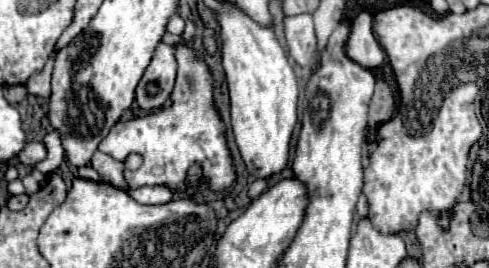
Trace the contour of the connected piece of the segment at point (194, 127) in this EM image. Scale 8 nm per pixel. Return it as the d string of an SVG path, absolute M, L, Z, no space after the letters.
M185 39L175 43L175 57L179 69L175 89L171 93L171 105L143 117L115 123L109 135L101 141L99 151L109 153L117 161L125 161L131 151L143 155L143 165L137 171L125 171L129 189L143 185L163 185L173 195L185 195L189 189L187 171L191 165L199 165L203 171L199 181L209 185L211 191L223 191L235 181L235 165L227 145L225 125L215 107L211 69L205 61L199 59L193 45Z

